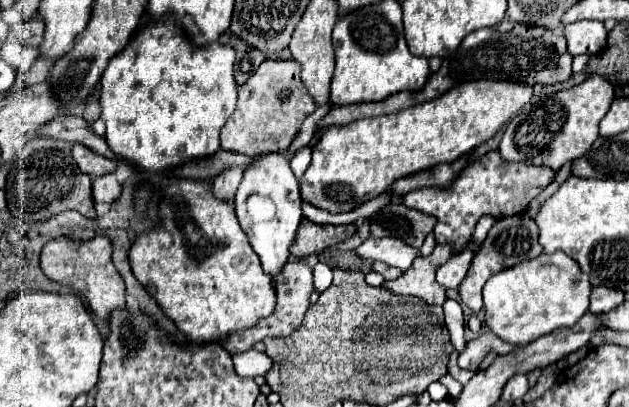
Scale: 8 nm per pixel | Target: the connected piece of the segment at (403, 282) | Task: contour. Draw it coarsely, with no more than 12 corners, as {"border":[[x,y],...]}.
{"border":[[438,244],[418,256],[400,278],[384,282],[394,294],[442,306],[446,290],[434,274],[452,256]]}

